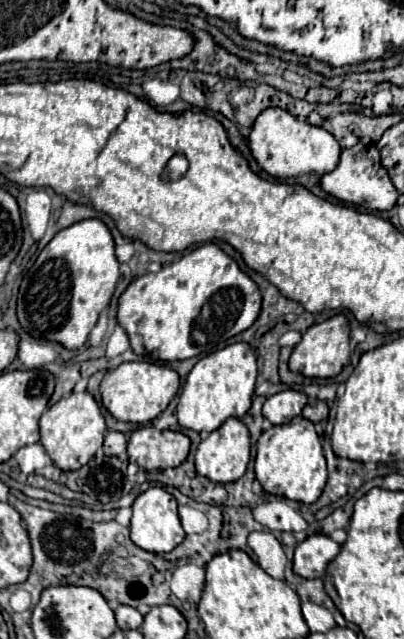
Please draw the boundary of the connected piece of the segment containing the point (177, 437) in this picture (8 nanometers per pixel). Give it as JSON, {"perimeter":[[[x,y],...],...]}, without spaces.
{"perimeter":[[[153,425],[139,427],[131,433],[127,453],[129,461],[143,469],[165,469],[181,465],[189,455],[189,437],[179,431],[161,431]]]}

